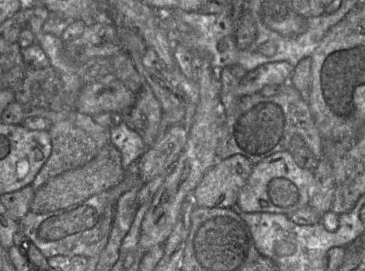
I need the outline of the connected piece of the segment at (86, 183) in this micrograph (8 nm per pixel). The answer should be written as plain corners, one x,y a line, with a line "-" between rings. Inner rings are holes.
108,143
86,165
55,176
37,189
30,204
30,211
51,213
82,203
94,195
111,190
124,179
125,175
120,151
112,143

